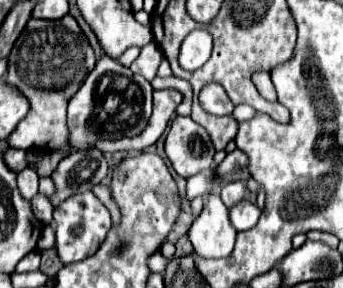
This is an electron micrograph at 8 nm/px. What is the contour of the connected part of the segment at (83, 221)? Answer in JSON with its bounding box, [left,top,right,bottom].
[53,191,111,265]

